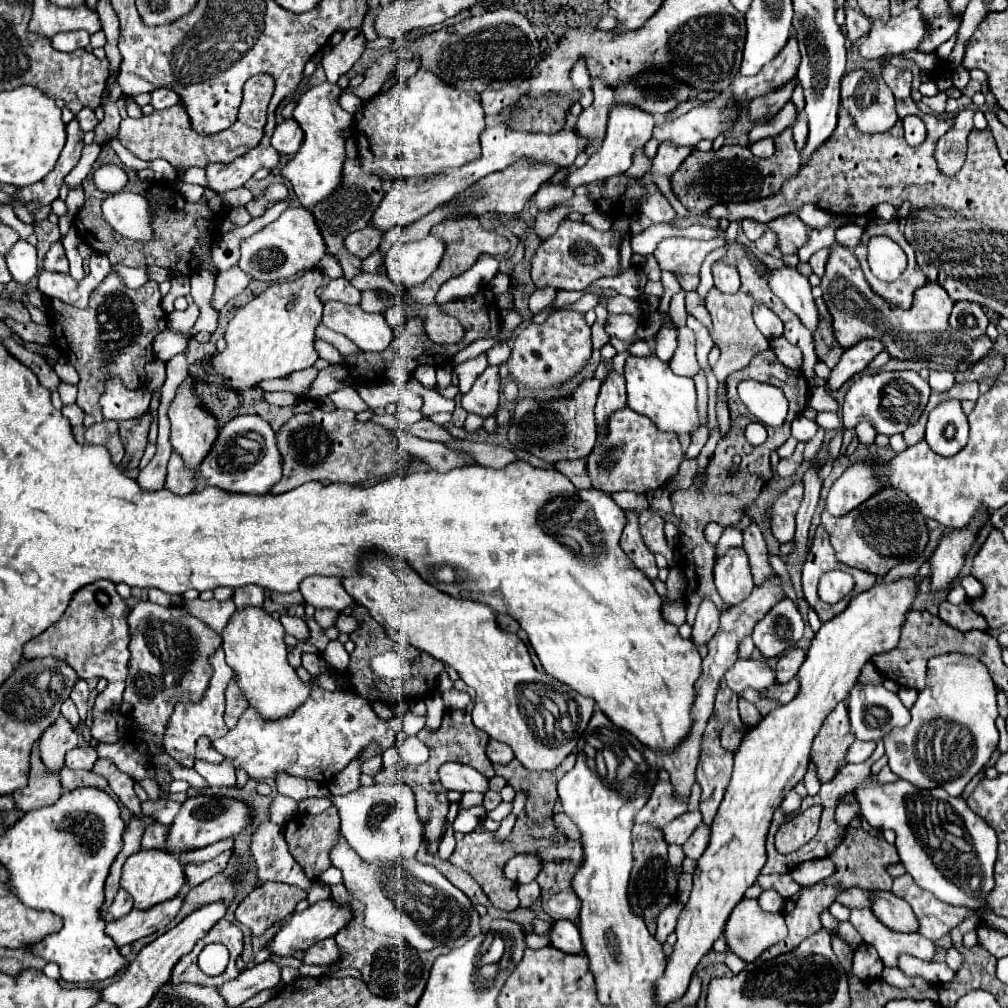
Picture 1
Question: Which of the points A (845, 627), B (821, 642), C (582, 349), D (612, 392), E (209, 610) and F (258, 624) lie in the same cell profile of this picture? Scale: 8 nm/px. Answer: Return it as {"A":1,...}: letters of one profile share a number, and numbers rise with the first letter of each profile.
{"A":1,"B":1,"C":2,"D":3,"E":4,"F":5}

